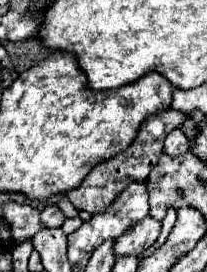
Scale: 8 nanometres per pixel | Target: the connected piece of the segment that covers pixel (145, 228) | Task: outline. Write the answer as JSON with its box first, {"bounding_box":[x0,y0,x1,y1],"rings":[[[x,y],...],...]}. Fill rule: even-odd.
{"bounding_box":[116,215,162,255],"rings":[[[150,215],[116,239],[116,255],[140,255],[152,247],[162,231],[162,223]]]}

